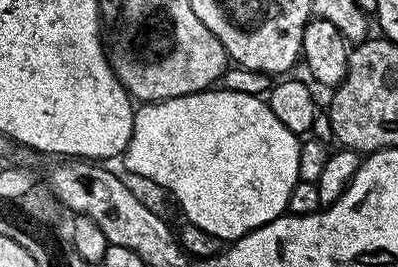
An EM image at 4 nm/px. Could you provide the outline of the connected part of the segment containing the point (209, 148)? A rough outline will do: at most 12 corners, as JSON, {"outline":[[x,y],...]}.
{"outline":[[262,97],[140,105],[121,162],[234,240],[287,210],[300,139]]}

